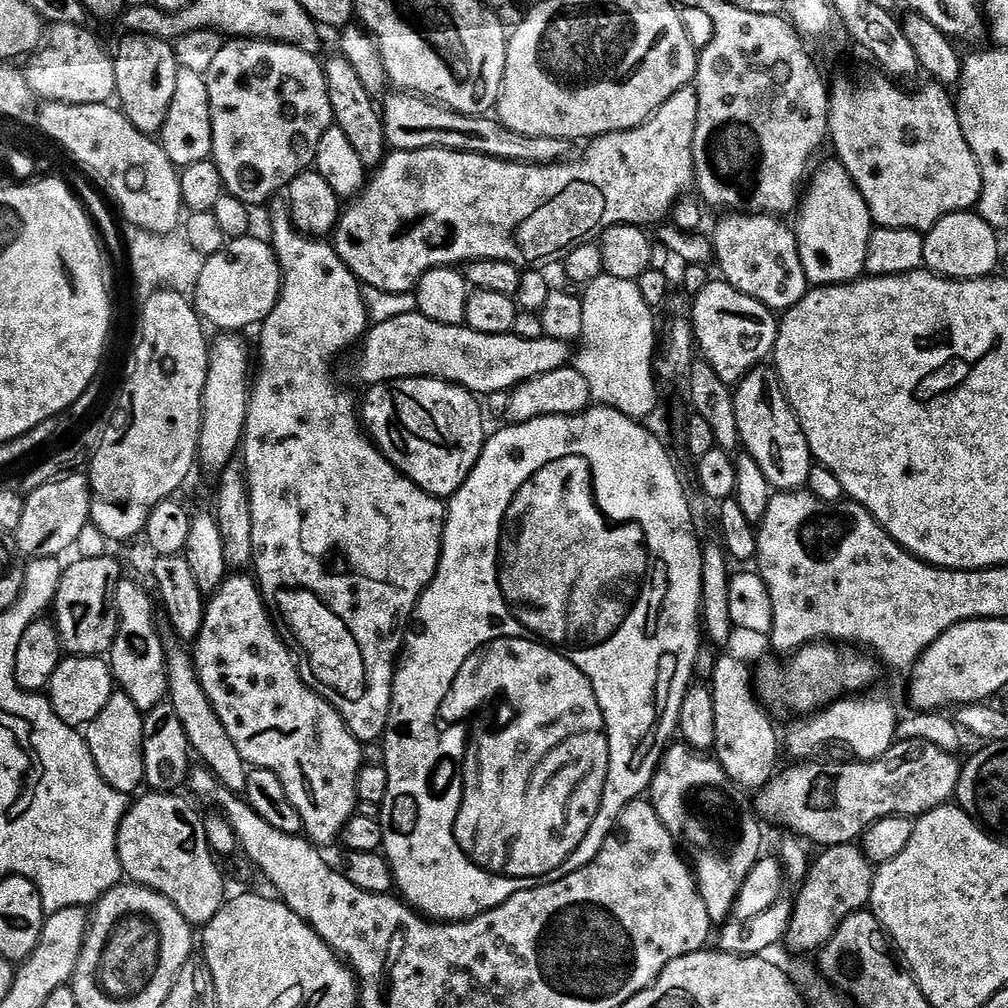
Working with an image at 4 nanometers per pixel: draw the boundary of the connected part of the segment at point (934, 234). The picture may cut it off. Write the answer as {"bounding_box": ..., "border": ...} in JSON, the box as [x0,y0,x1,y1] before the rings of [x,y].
{"bounding_box":[924,211,1000,280],"border":[[[975,211],[946,214],[926,233],[924,268],[947,280],[977,280],[993,275],[1000,264],[1000,240],[997,229],[988,225]]]}

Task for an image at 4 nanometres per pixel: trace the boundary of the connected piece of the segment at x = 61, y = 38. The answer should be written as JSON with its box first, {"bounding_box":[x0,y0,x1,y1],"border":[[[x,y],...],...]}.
{"bounding_box":[24,23,116,105],"border":[[[62,23],[51,27],[58,40],[47,44],[33,55],[24,73],[35,95],[57,98],[67,104],[92,105],[109,103],[116,93],[114,58],[106,54],[99,40],[87,27]]]}

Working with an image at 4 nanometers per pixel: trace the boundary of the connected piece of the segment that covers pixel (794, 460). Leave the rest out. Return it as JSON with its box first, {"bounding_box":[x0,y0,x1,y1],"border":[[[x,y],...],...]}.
{"bounding_box":[734,366,814,492],"border":[[[761,366],[746,374],[743,380],[735,385],[734,395],[734,410],[737,412],[738,434],[743,451],[754,458],[754,462],[758,462],[762,474],[766,474],[766,482],[770,482],[776,492],[795,492],[803,489],[810,478],[810,470],[814,467],[814,457],[806,442],[806,434],[790,406],[788,395],[780,385],[780,376],[775,367]]]}

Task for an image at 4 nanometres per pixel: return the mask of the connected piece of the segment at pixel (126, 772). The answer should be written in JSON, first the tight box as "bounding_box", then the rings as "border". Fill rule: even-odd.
{"bounding_box":[86,690,145,794],"border":[[[122,690],[113,691],[110,702],[102,706],[102,714],[86,726],[88,749],[102,774],[102,778],[114,790],[131,794],[139,793],[144,784],[144,759],[142,742],[144,741],[145,713],[134,706],[134,702]]]}

